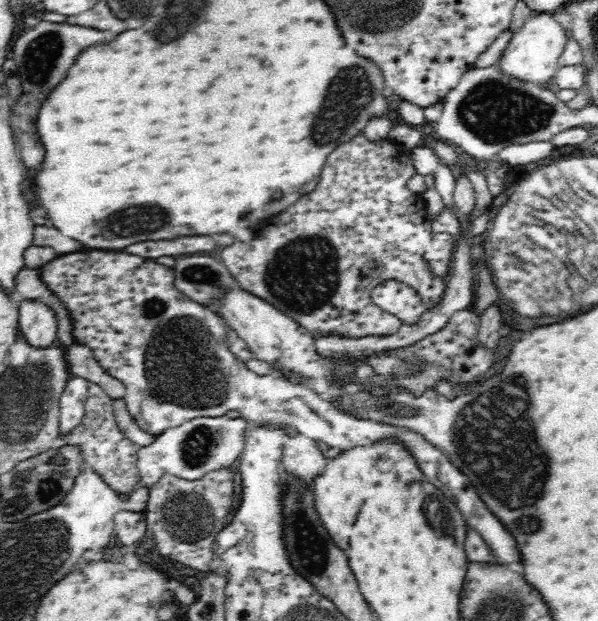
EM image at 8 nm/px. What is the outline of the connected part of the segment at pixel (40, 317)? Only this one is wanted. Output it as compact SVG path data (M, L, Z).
M23 299L19 308L19 326L31 344L46 347L57 339L57 317L49 304L39 299Z

